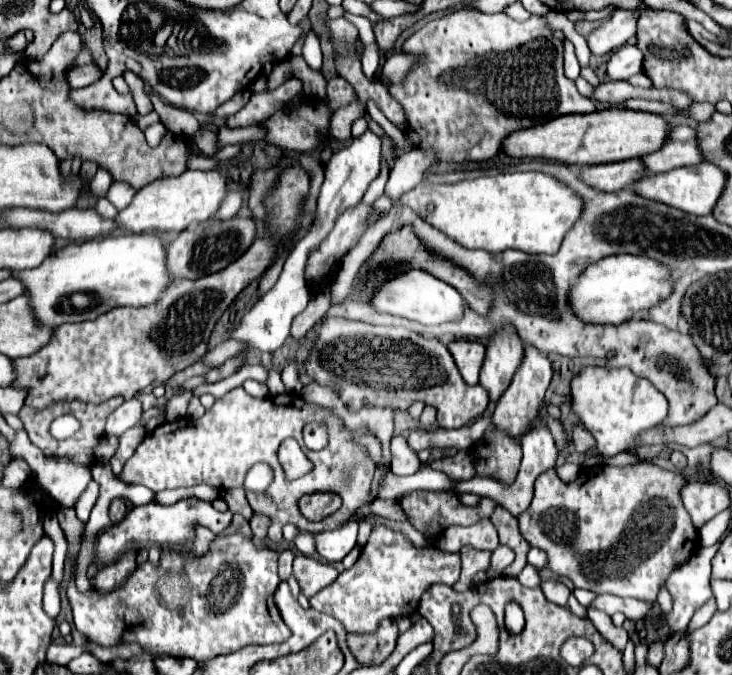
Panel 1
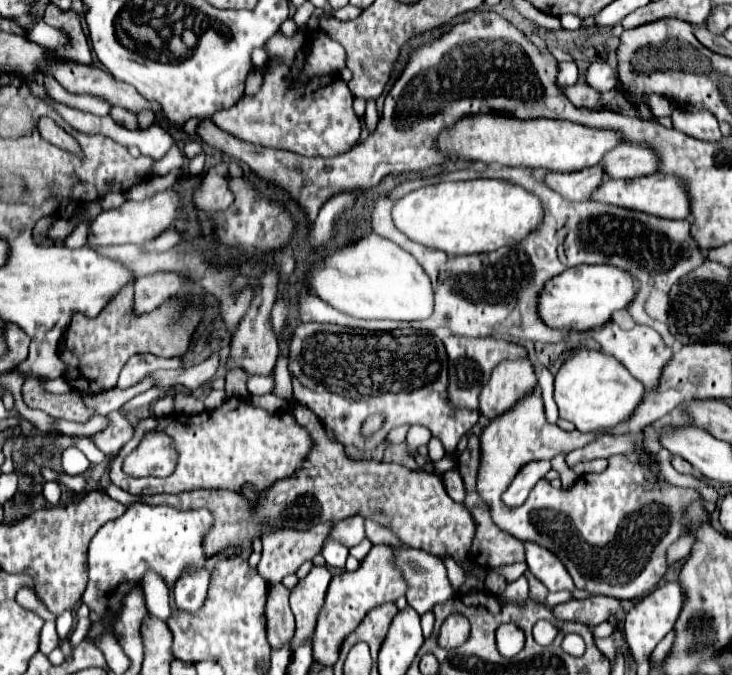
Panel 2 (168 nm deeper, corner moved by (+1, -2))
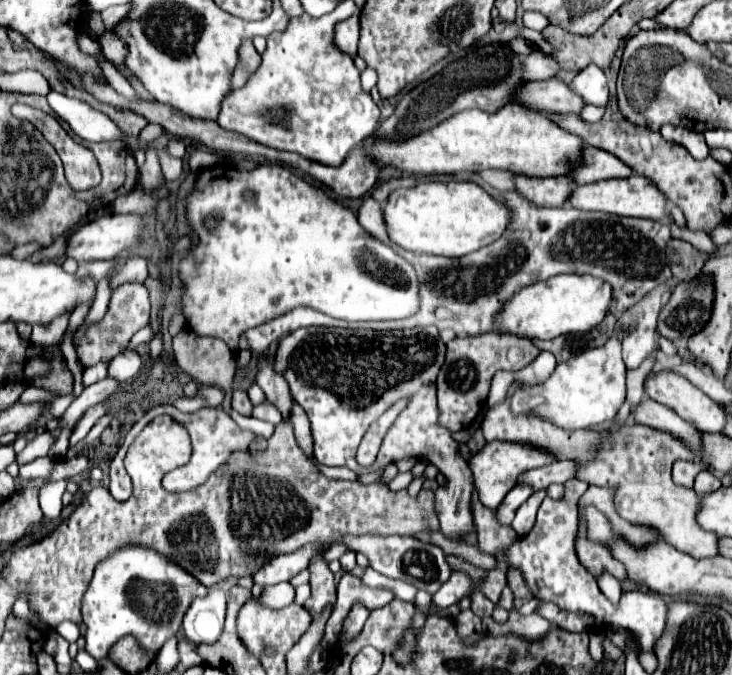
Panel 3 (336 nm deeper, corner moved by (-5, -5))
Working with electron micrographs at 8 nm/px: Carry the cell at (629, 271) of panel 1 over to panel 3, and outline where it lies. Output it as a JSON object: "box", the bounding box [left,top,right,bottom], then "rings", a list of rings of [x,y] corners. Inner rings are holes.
{"box":[498,275,616,339],"rings":[[[556,275],[556,277],[550,277],[546,281],[538,281],[534,285],[528,285],[520,293],[516,293],[506,303],[502,313],[498,315],[498,331],[514,333],[514,335],[526,337],[526,339],[554,339],[558,335],[566,335],[566,333],[588,333],[590,329],[594,329],[596,325],[600,325],[604,321],[604,317],[610,313],[610,305],[614,301],[616,301],[616,297],[612,293],[612,285],[600,277]]]}

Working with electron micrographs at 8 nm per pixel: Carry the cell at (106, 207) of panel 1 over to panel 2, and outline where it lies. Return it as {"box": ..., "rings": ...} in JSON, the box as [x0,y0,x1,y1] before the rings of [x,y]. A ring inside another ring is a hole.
{"box":[64,224,88,248],"rings":[[[78,224],[64,240],[68,248],[80,248],[86,246],[86,236],[88,236],[88,224]]]}

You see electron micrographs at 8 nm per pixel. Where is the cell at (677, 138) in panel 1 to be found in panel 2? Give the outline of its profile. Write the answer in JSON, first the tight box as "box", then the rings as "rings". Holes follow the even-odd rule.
{"box":[600,144,658,178],"rings":[[[638,144],[616,146],[616,150],[610,150],[600,164],[610,178],[638,178],[658,172],[656,152]]]}

